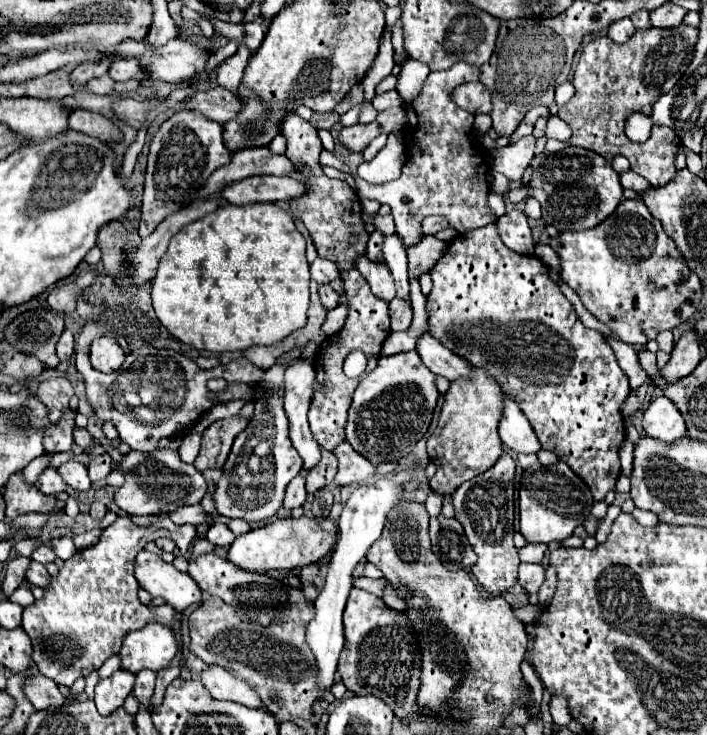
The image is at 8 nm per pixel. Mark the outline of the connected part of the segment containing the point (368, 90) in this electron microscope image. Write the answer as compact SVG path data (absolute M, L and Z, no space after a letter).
M385 29L383 33L383 39L381 39L381 47L379 47L379 55L375 57L371 69L367 71L365 79L363 79L363 85L365 85L365 99L371 101L375 97L375 85L387 77L395 67L395 61L393 61L393 47L391 47L391 31Z

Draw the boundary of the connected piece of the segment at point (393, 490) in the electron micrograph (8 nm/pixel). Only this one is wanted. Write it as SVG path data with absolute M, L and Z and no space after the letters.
M407 467L407 469L395 471L389 479L379 479L373 485L361 485L351 493L349 501L343 507L341 519L337 523L337 527L339 527L337 543L335 543L329 563L327 563L329 571L325 577L325 585L319 589L319 597L315 599L315 617L307 625L307 645L311 645L311 651L317 661L317 687L321 691L325 691L333 685L337 661L339 661L339 655L345 645L341 617L343 617L345 601L353 587L353 571L365 559L367 549L371 549L371 545L379 539L379 535L387 523L389 511L395 509L403 501L405 483L411 477L413 477L413 467Z

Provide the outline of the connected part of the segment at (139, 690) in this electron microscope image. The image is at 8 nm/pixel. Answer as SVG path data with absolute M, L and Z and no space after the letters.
M147 669L139 671L139 673L137 673L137 681L135 681L135 689L133 689L135 697L137 697L141 703L145 703L145 707L147 707L149 711L153 709L153 707L149 707L149 697L151 697L153 687L155 687L155 677L157 677L155 671L147 671Z

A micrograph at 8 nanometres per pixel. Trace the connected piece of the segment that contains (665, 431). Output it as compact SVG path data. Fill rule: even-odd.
M657 397L655 401L651 401L649 409L643 415L643 429L649 437L655 437L667 443L687 435L683 415L667 397Z

